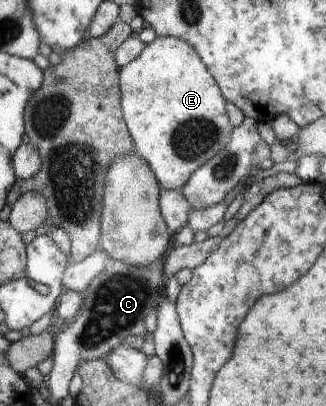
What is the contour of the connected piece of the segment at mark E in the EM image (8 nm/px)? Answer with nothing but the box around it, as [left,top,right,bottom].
[121,36,235,190]

